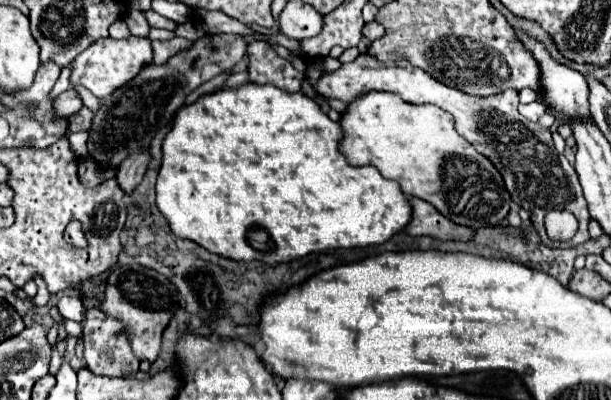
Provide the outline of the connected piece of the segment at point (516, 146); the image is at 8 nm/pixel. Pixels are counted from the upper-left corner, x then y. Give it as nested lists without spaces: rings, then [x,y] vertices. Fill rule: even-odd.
[[[361,53],[355,61],[341,65],[337,71],[323,73],[317,83],[313,85],[317,93],[323,97],[333,97],[341,99],[345,103],[353,101],[357,95],[367,93],[367,91],[391,91],[399,93],[403,101],[407,103],[433,103],[447,111],[453,121],[457,133],[467,139],[475,147],[487,149],[487,159],[499,169],[503,175],[505,187],[511,193],[511,199],[523,207],[525,211],[531,213],[531,223],[535,231],[541,237],[541,243],[547,247],[575,247],[579,243],[585,243],[591,239],[587,231],[589,223],[589,211],[587,211],[587,201],[583,197],[579,177],[569,165],[565,155],[559,155],[557,149],[553,147],[551,141],[551,131],[543,129],[539,123],[533,123],[525,119],[517,107],[519,107],[519,91],[507,89],[497,95],[489,97],[479,97],[479,95],[467,95],[459,89],[451,89],[449,85],[443,85],[441,81],[435,81],[429,73],[423,73],[423,69],[415,69],[409,65],[407,59],[391,59],[381,63],[379,59],[371,57],[369,53]],[[551,209],[567,209],[571,211],[577,221],[579,221],[579,231],[575,237],[567,243],[551,241],[543,229],[543,215]]]

